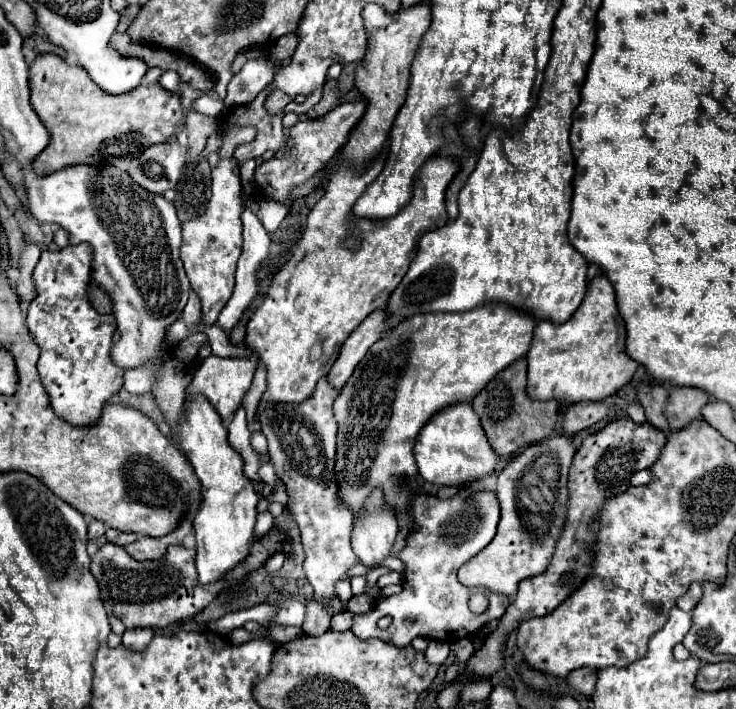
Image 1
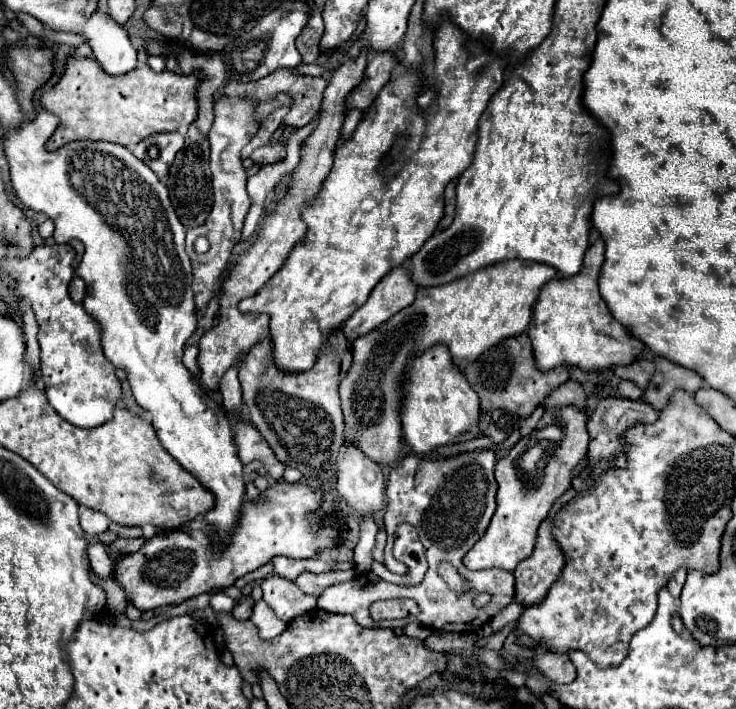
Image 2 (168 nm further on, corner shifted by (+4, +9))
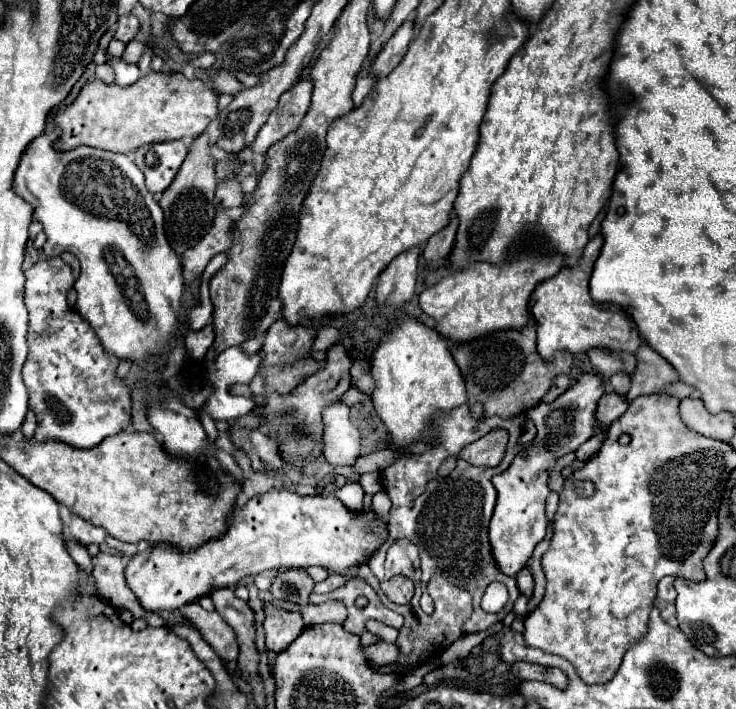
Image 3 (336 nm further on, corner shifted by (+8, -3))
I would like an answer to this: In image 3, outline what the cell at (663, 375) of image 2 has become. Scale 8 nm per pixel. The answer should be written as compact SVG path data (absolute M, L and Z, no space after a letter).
M641 342L635 358L637 358L637 368L631 376L631 390L627 392L629 402L637 396L657 394L663 390L663 386L679 380L673 366L665 362L663 356L659 356L647 342Z

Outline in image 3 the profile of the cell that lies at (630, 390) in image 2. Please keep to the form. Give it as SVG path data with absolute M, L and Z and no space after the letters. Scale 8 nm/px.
M617 372L617 376L611 376L609 384L619 394L627 394L629 392L629 376L625 376L625 372Z

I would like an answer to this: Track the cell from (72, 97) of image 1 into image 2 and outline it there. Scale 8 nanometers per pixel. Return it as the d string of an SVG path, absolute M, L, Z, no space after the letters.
M67 58L59 82L41 94L45 110L59 116L59 126L47 140L47 150L59 150L75 140L117 142L133 150L143 138L159 132L187 128L197 116L195 76L183 76L169 70L153 72L149 66L135 68L125 76L109 76L93 58Z

